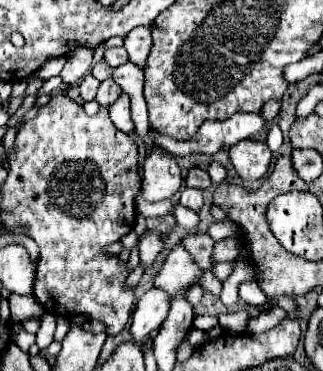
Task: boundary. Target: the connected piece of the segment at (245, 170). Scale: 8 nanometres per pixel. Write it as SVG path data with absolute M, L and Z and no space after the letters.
M243 140L229 150L229 158L243 180L259 180L269 164L271 164L271 150L267 142L261 140Z

